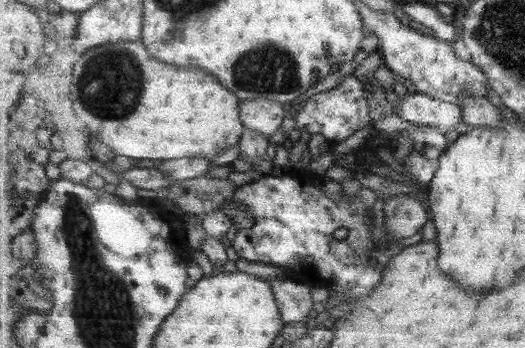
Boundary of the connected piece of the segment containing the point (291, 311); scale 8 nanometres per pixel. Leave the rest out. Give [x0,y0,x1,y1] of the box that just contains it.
[271,279,315,323]

